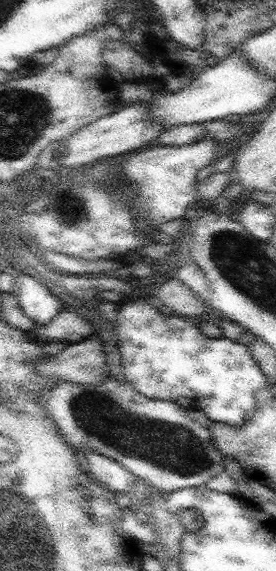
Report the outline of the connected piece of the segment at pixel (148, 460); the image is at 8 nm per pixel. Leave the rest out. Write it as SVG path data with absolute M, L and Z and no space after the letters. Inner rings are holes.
M108 376L107 380L100 384L60 382L53 390L42 392L37 401L45 407L59 427L60 433L76 448L77 453L89 449L116 460L138 478L142 477L146 484L156 486L162 493L197 488L225 470L223 455L214 444L212 433L209 428L190 417L190 408L181 406L176 401L146 397L126 380L117 381Z

